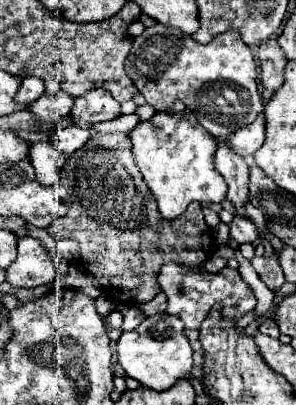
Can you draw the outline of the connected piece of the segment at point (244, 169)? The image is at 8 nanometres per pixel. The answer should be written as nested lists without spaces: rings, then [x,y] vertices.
[[[219,142],[215,168],[227,182],[227,200],[235,206],[239,216],[247,218],[245,204],[249,204],[249,166],[241,156],[233,154],[225,142]]]

